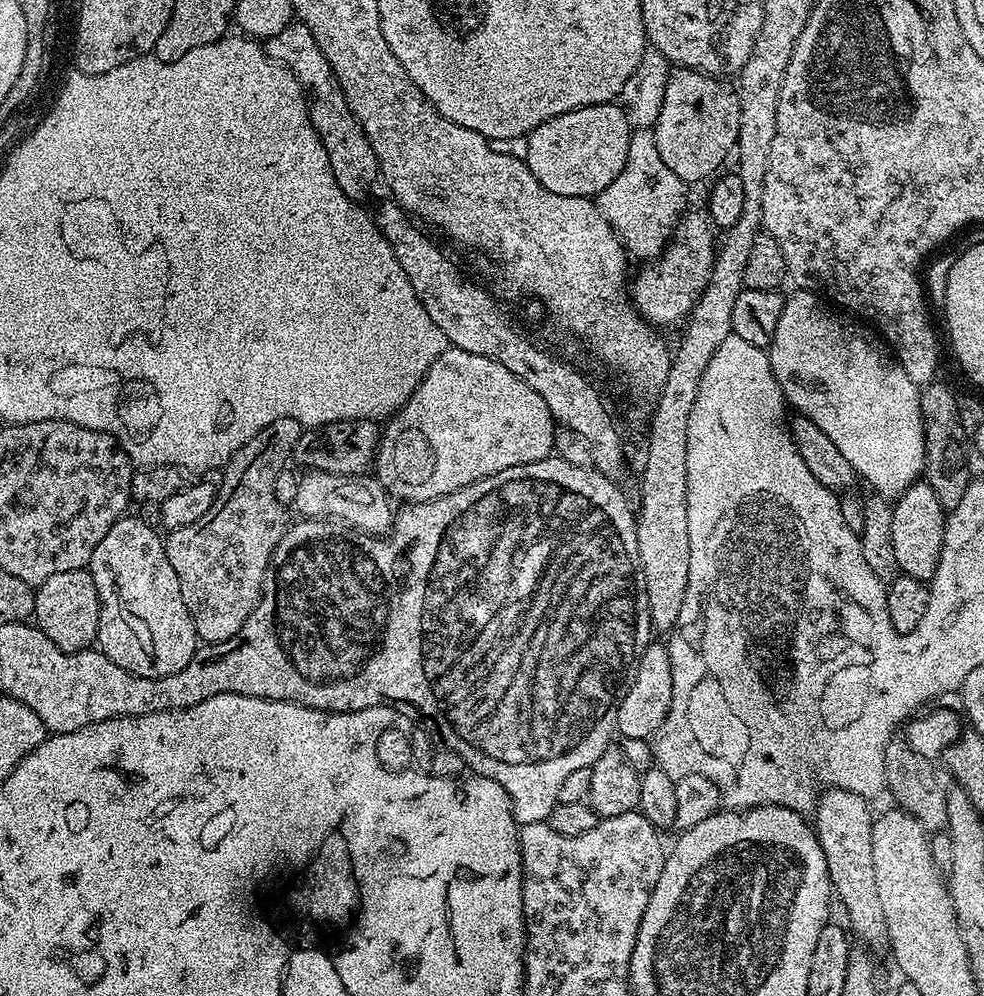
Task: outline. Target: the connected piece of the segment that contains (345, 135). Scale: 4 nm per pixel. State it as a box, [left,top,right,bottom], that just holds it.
[262,22,378,202]

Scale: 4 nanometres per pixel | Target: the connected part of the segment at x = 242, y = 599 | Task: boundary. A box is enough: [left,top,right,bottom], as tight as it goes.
[164,418,302,645]

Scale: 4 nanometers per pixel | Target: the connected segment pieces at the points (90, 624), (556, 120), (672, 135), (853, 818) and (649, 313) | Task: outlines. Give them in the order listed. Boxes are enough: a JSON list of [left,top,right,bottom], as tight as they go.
[[34,568,100,652],[526,103,633,198],[654,68,740,182],[814,787,888,945],[630,211,717,326]]

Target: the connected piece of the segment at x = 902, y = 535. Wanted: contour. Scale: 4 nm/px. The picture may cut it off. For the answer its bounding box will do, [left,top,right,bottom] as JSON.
[892,482,946,582]

